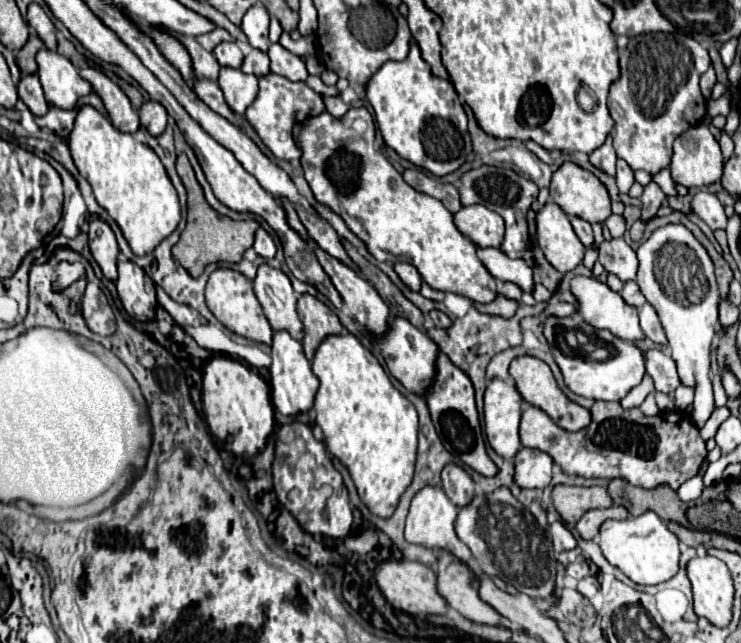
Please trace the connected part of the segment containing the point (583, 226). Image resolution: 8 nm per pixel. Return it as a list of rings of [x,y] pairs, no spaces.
[[[572,216],[570,222],[572,222],[574,232],[576,232],[576,236],[580,238],[580,242],[582,242],[586,248],[594,248],[596,242],[594,242],[594,236],[592,236],[592,226],[590,226],[586,220],[576,218],[576,216]]]

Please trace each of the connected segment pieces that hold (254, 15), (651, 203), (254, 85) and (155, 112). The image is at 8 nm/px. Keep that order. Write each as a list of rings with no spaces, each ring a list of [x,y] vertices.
[[[256,2],[242,18],[242,32],[248,36],[248,42],[252,48],[258,48],[262,52],[266,52],[270,48],[270,42],[268,42],[268,12],[264,8],[264,4]]]
[[[650,182],[650,184],[644,188],[644,194],[640,196],[640,200],[642,200],[642,216],[640,216],[640,220],[642,220],[642,222],[648,222],[650,218],[656,216],[658,208],[660,208],[662,202],[666,200],[666,196],[664,196],[664,192],[660,190],[660,186],[658,186],[656,182]]]
[[[220,68],[218,86],[224,94],[226,104],[234,114],[244,114],[244,110],[252,104],[258,92],[258,78],[244,74],[236,68]]]
[[[148,100],[148,102],[142,104],[142,108],[140,108],[140,126],[146,128],[152,136],[160,136],[164,132],[166,120],[168,120],[166,108],[160,102]]]

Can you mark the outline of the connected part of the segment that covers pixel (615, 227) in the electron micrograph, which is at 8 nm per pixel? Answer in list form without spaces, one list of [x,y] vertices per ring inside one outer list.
[[[612,214],[612,216],[606,220],[606,226],[610,228],[612,238],[620,238],[620,236],[624,234],[624,218],[622,218],[622,216]]]

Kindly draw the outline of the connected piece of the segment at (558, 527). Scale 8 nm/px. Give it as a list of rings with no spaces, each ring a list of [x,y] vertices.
[[[554,522],[550,526],[550,532],[552,532],[552,540],[554,540],[554,546],[558,548],[558,552],[576,548],[576,538],[572,536],[570,530],[566,530],[566,526],[562,522]]]

